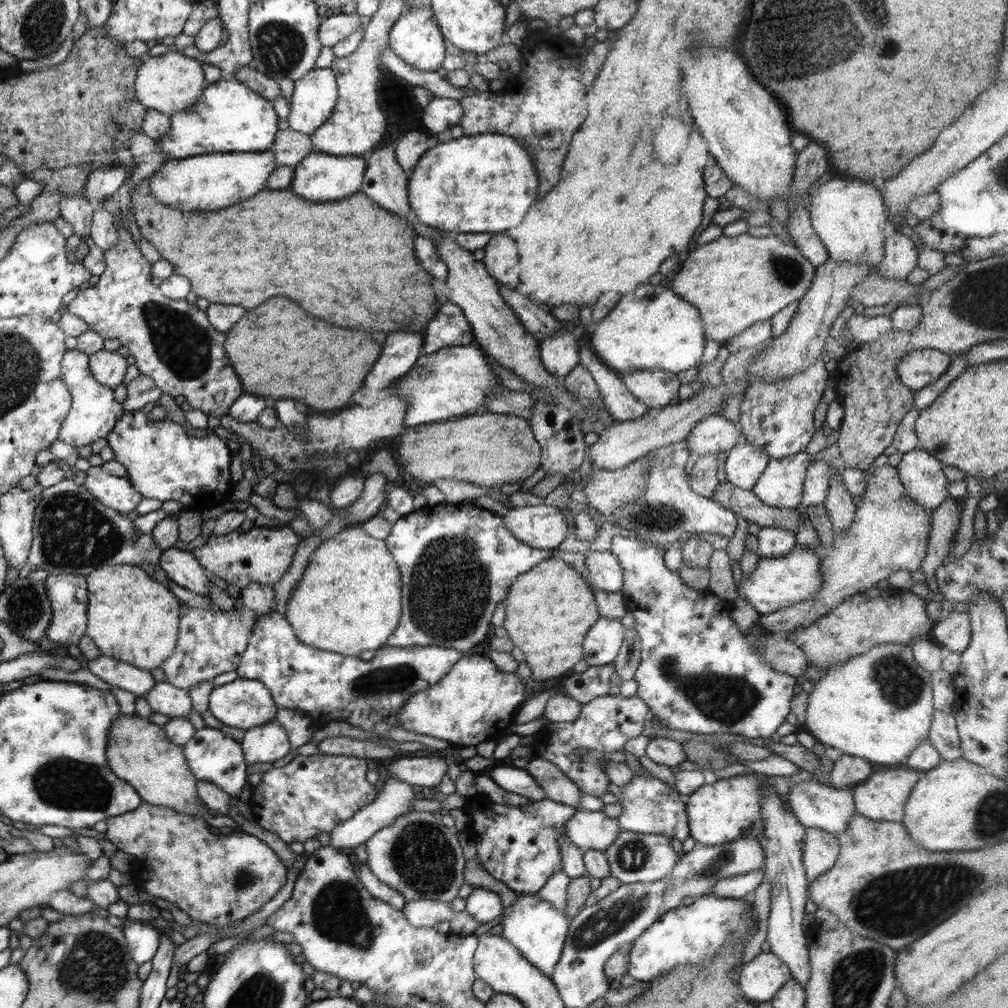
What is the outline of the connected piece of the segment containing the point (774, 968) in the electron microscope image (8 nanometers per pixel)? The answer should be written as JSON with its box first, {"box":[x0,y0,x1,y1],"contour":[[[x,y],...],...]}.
{"box":[738,952,791,1005],"contour":[[[761,952],[754,960],[740,966],[738,986],[750,1002],[759,1005],[770,1002],[790,979],[791,970],[782,960],[772,952]]]}

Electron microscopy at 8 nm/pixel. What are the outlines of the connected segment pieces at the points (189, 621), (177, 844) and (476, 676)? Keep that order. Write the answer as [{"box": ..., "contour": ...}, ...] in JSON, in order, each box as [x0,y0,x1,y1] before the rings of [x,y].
[{"box":[161,604,265,688],"contour":[[[237,604],[230,611],[223,611],[218,605],[204,608],[191,608],[180,618],[180,630],[174,652],[161,664],[166,674],[166,682],[177,688],[194,688],[194,684],[213,681],[218,674],[237,670],[252,636],[256,619],[265,614],[256,614],[254,610]]]},{"box":[105,802,286,928],"contour":[[[143,802],[132,812],[105,821],[105,838],[118,846],[120,851],[131,854],[135,861],[135,871],[147,878],[143,891],[174,904],[192,921],[200,921],[213,928],[223,928],[230,922],[248,918],[270,902],[286,883],[286,865],[267,842],[244,830],[236,830],[235,834],[228,835],[210,834],[208,826],[202,822],[202,817],[188,816],[176,812],[173,808],[164,808],[148,802]]]},{"box":[398,654,528,750],"contour":[[[466,654],[463,656],[454,666],[446,673],[446,676],[442,678],[437,684],[433,686],[429,686],[428,688],[424,688],[415,692],[401,708],[401,712],[398,713],[398,722],[399,726],[406,730],[411,730],[412,732],[416,732],[418,734],[426,734],[426,736],[434,736],[434,738],[440,738],[440,740],[446,740],[452,746],[463,745],[465,748],[480,748],[482,750],[486,750],[495,743],[495,739],[500,737],[501,739],[508,734],[508,728],[515,722],[515,718],[518,712],[521,710],[522,706],[526,704],[526,700],[528,700],[528,694],[526,694],[526,690],[524,689],[524,684],[520,682],[520,678],[517,674],[510,674],[510,672],[502,672],[492,660],[490,660],[486,655],[478,655],[478,654]]]}]

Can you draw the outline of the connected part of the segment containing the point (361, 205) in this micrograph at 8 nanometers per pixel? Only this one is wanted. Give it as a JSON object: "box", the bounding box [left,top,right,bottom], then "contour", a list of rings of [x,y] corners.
{"box":[129,178,436,336],"contour":[[[145,178],[143,181],[137,182],[136,185],[129,190],[130,207],[134,213],[134,220],[138,224],[141,235],[158,250],[161,258],[168,260],[174,268],[176,274],[186,276],[192,282],[192,292],[200,298],[208,298],[208,302],[216,302],[216,304],[242,304],[242,308],[252,310],[254,306],[262,304],[264,300],[272,298],[272,296],[288,296],[296,302],[300,302],[300,306],[304,310],[308,310],[312,316],[324,318],[332,324],[338,326],[348,326],[348,328],[360,328],[366,332],[376,332],[376,330],[384,330],[384,332],[394,332],[394,330],[414,329],[422,336],[425,333],[428,321],[436,314],[436,297],[432,282],[434,277],[422,268],[417,261],[414,250],[414,239],[418,236],[415,230],[410,226],[409,222],[403,220],[399,216],[380,208],[366,194],[354,193],[344,199],[338,201],[322,202],[322,204],[314,204],[308,200],[302,200],[300,196],[294,196],[290,189],[270,190],[264,189],[264,192],[252,196],[250,200],[242,200],[242,204],[234,204],[234,208],[222,208],[218,212],[180,212],[178,208],[172,208],[168,204],[162,204],[157,197],[153,195],[150,188],[151,178]]]}

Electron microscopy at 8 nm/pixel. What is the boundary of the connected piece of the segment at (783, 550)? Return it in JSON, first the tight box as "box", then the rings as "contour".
{"box":[757,527,796,558],"contour":[[[761,527],[759,531],[757,540],[761,557],[780,558],[796,547],[796,534],[791,530]]]}

